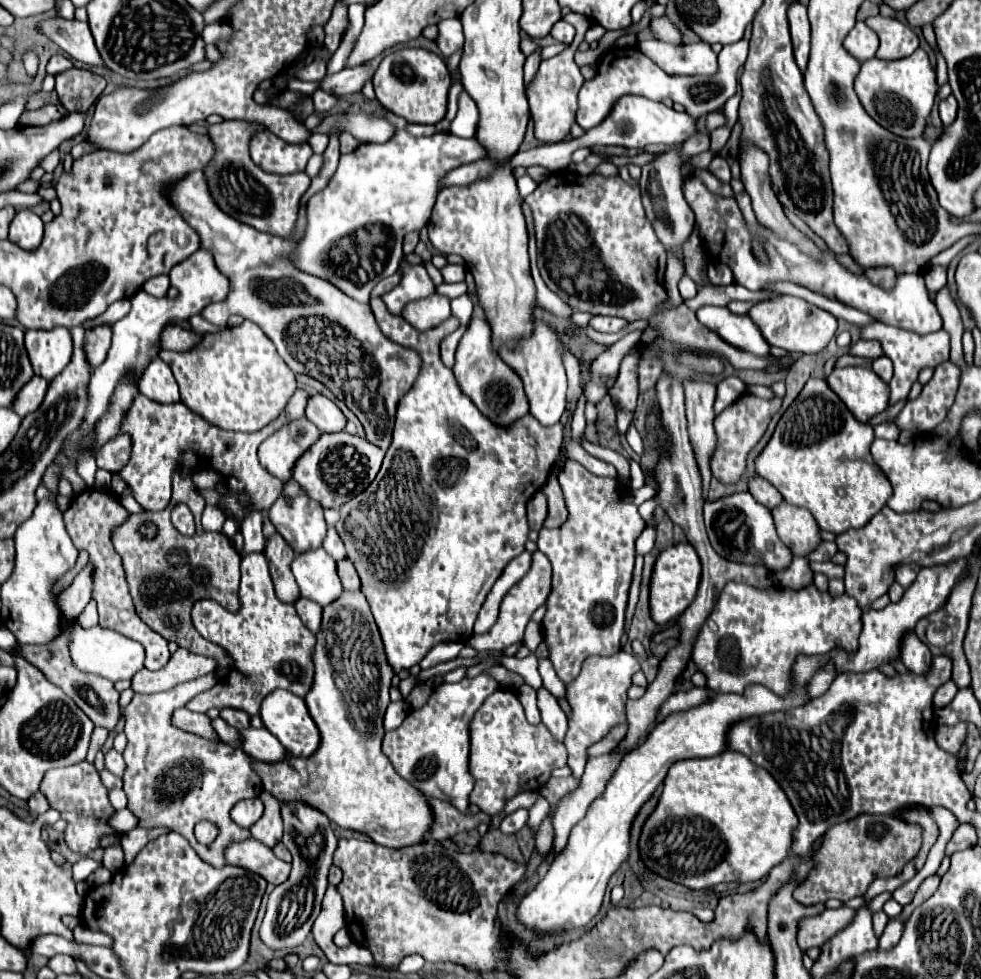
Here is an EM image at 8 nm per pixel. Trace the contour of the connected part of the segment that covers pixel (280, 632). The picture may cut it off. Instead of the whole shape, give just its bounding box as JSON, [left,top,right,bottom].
[187,553,315,715]

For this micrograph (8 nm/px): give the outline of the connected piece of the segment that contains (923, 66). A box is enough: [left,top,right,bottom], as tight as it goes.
[855,49,937,137]

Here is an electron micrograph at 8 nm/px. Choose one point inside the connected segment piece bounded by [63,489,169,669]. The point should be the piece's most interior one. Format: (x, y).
(92, 516)

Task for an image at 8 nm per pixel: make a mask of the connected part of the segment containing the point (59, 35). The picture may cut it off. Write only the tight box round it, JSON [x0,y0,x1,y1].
[41,19,103,67]

